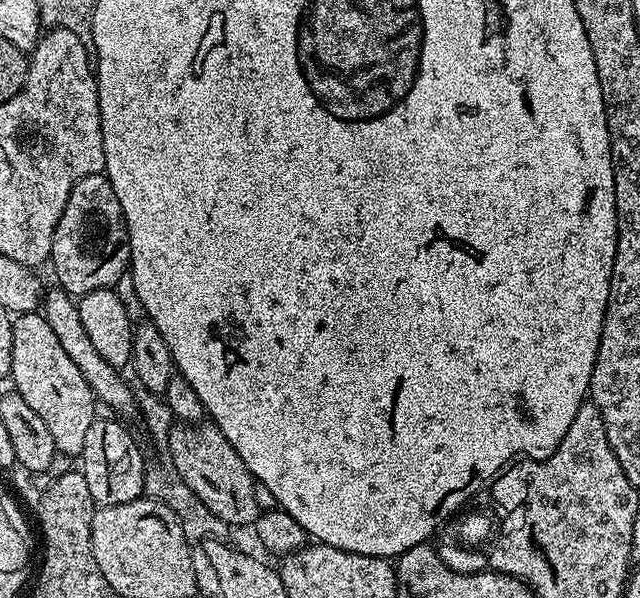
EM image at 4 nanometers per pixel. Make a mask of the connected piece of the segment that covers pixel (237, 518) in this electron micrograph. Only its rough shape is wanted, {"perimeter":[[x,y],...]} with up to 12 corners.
{"perimeter":[[176,424],[170,465],[225,527],[261,514],[215,424]]}

